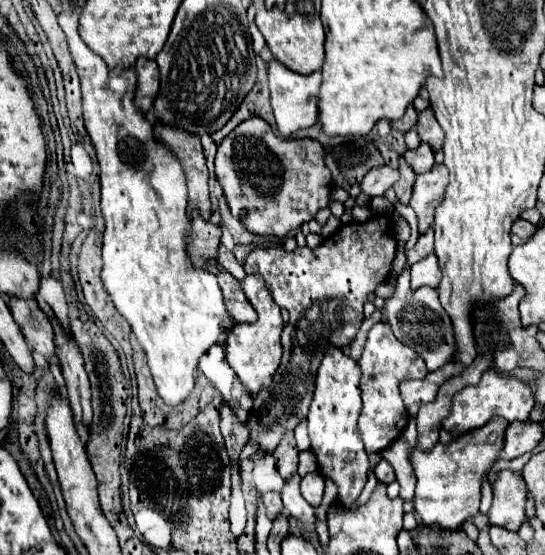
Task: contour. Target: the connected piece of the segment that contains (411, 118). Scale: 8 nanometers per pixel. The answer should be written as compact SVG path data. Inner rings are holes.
M410 105L400 121L392 121L392 129L406 133L406 131L410 131L410 129L416 125L416 121L418 121L418 113L416 113L416 109Z

